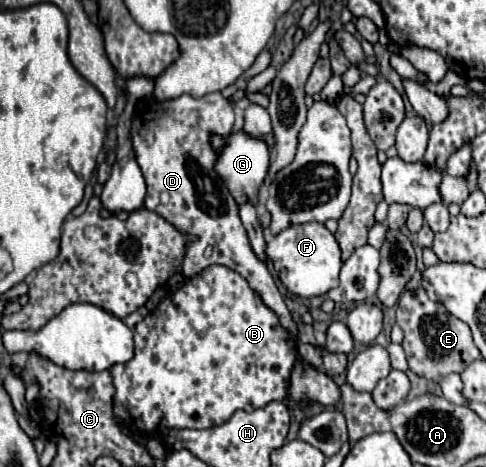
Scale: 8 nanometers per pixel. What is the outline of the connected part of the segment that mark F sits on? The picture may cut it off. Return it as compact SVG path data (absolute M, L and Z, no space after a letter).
M309 222L309 224L285 228L285 232L277 234L271 242L267 242L267 256L273 262L285 288L297 296L303 298L323 296L331 288L339 286L341 248L335 236L325 228L325 224Z

